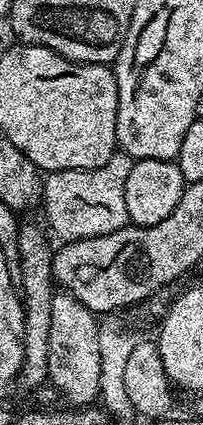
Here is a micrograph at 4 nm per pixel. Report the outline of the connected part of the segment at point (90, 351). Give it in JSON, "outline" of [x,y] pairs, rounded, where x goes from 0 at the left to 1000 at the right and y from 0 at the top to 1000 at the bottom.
{"outline":[[[276,687],[251,718],[241,758],[241,866],[232,885],[256,911],[335,936],[369,960],[443,955],[493,934],[498,835],[483,786],[498,758],[379,696]]]}

